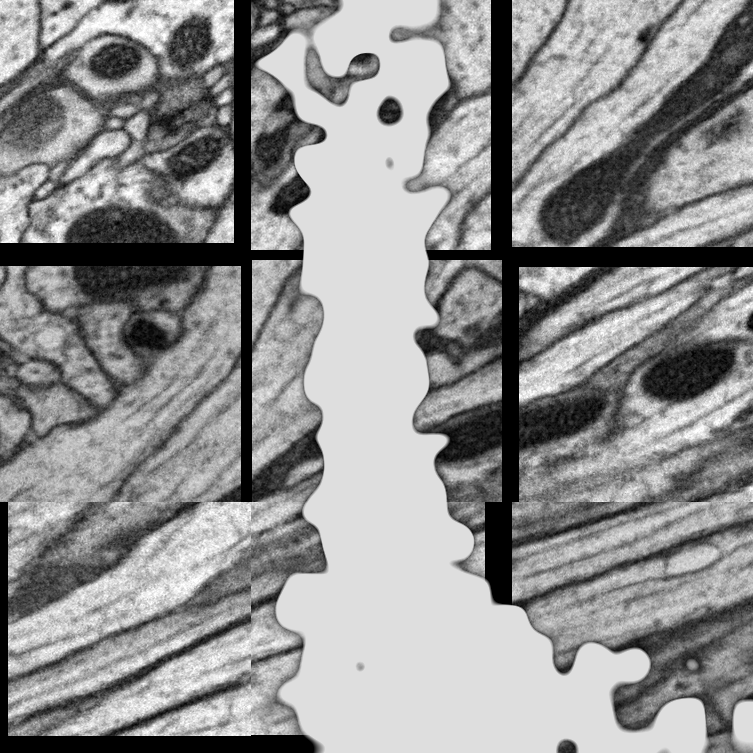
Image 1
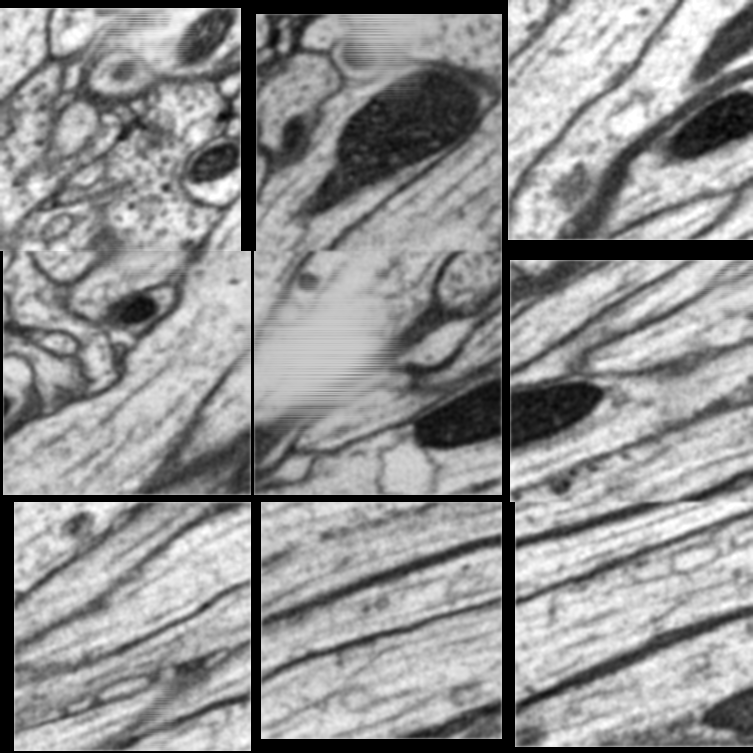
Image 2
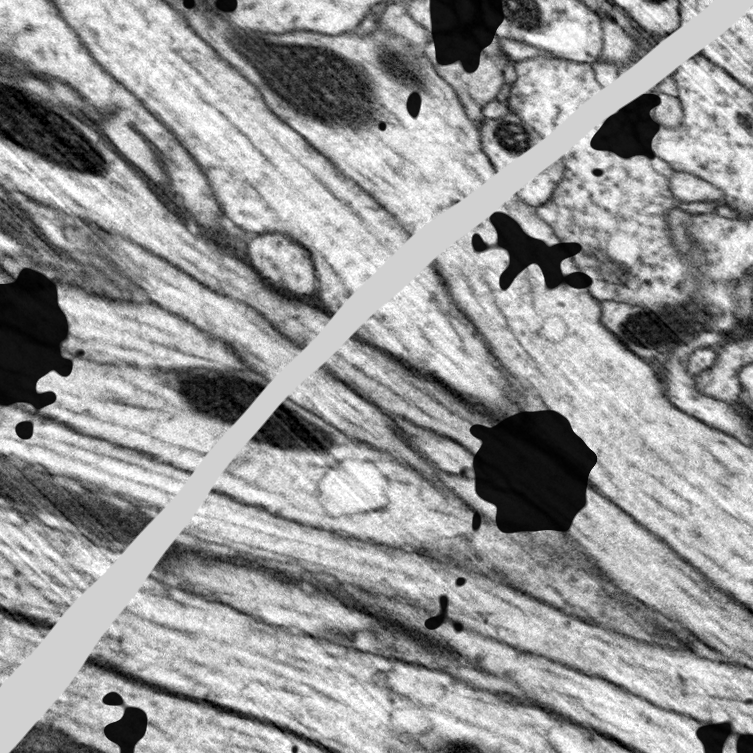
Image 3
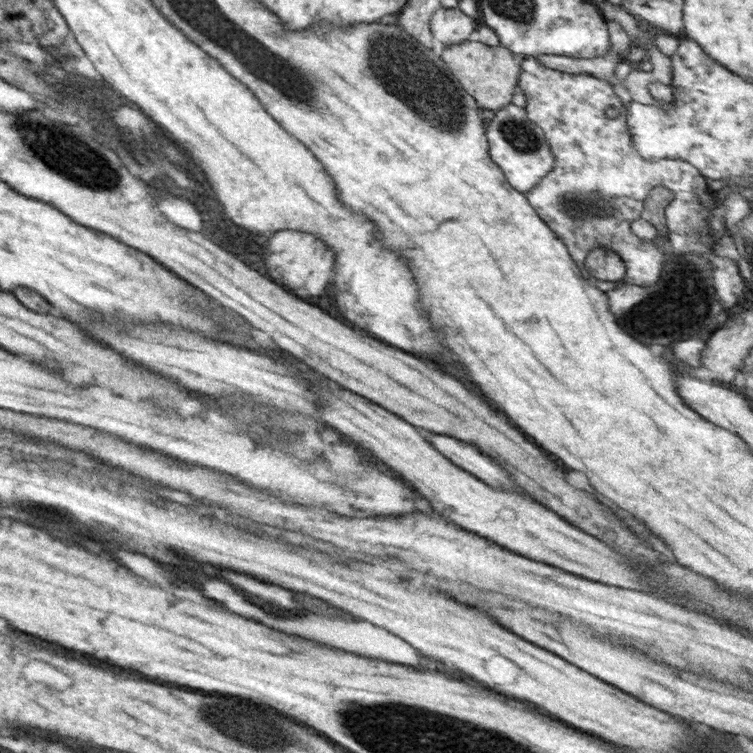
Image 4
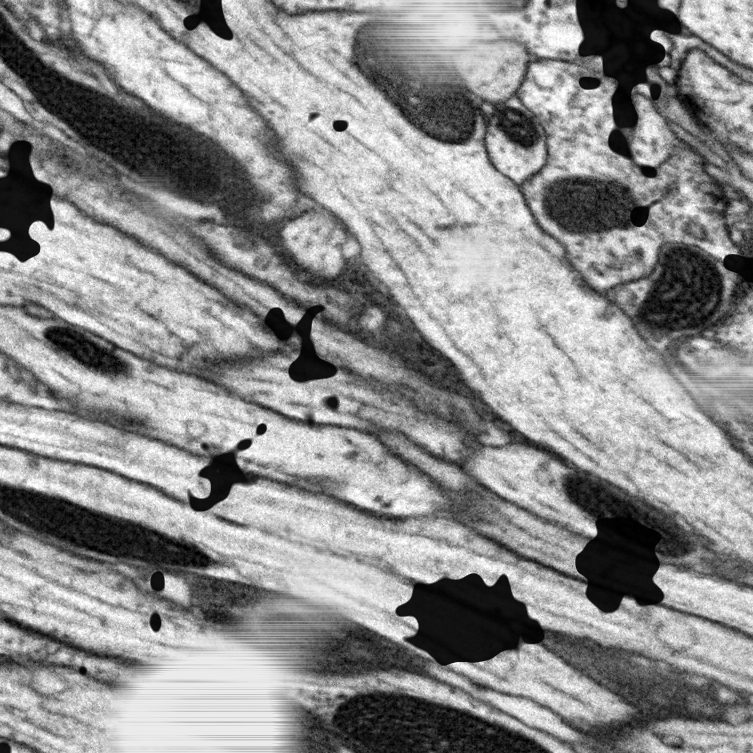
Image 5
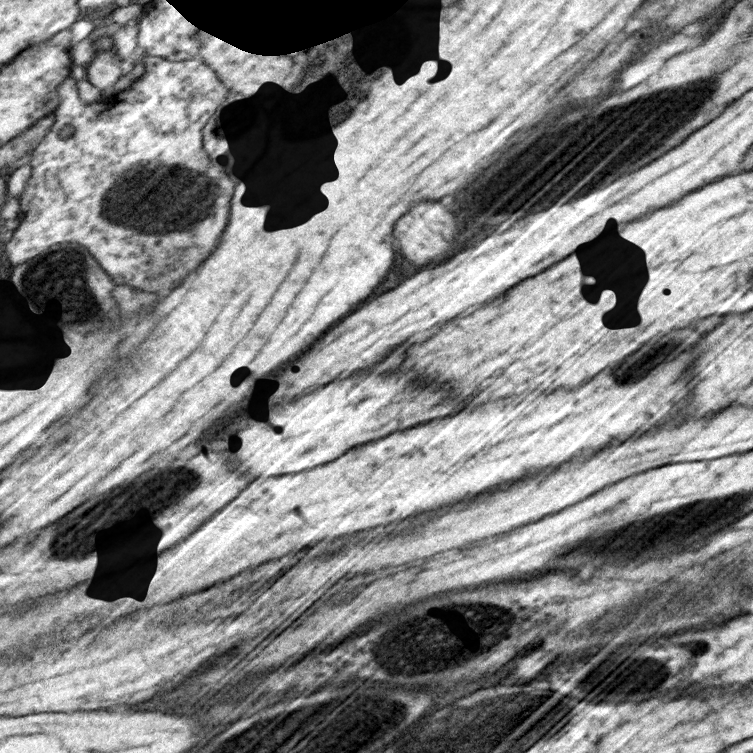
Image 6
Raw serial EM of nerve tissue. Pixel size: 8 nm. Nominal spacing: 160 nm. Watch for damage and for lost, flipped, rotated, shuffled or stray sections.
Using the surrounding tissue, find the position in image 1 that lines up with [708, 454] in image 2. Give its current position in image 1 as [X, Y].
[718, 461]

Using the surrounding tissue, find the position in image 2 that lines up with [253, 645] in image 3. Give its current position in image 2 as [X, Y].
[521, 629]

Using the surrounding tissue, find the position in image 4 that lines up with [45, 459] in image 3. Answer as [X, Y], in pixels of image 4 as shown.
[53, 468]

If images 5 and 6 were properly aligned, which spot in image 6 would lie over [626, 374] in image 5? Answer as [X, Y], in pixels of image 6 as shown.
[126, 374]

